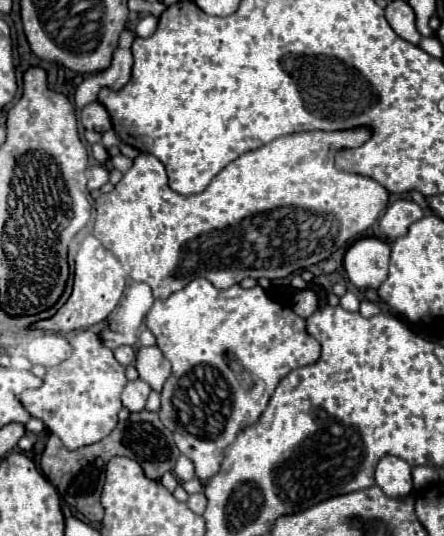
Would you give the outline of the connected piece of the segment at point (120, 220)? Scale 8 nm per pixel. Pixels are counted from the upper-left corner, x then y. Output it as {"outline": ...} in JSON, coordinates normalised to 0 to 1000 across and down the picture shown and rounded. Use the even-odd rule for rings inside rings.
{"outline":[[[795,237],[795,241],[777,241],[777,244],[678,244],[678,248],[660,248],[660,252],[642,252],[642,256],[628,256],[574,282],[561,282],[552,289],[543,289],[538,297],[529,297],[525,304],[516,304],[471,345],[457,360],[448,364],[403,364],[394,356],[385,356],[385,349],[376,345],[376,323],[372,323],[372,308],[336,289],[336,285],[318,285],[304,300],[300,300],[300,312],[277,326],[277,334],[259,345],[259,353],[241,364],[223,364],[218,375],[214,375],[214,394],[218,394],[218,409],[214,409],[214,424],[209,424],[209,438],[273,487],[273,498],[282,502],[282,509],[309,524],[309,528],[331,528],[345,543],[345,554],[349,558],[376,558],[385,547],[394,543],[408,543],[426,524],[444,521],[444,517],[462,517],[471,528],[480,528],[489,539],[516,539],[520,532],[547,524],[552,517],[574,517],[574,521],[588,521],[588,517],[601,517],[601,521],[633,521],[633,517],[646,517],[655,513],[660,506],[673,506],[673,502],[687,502],[696,494],[709,494],[727,483],[736,483],[750,468],[759,468],[768,457],[777,457],[782,450],[791,450],[791,442],[818,435],[822,427],[831,427],[854,397],[865,394],[872,386],[872,375],[876,375],[876,360],[863,345],[854,345],[849,338],[831,334],[831,330],[818,330],[818,326],[804,326],[804,323],[786,323],[786,319],[768,319],[759,315],[755,308],[755,297],[736,297],[736,282],[745,278],[750,285],[759,285],[764,278],[800,278],[800,274],[813,274],[822,263],[836,259],[836,237]],[[700,390],[709,397],[727,397],[727,401],[745,401],[745,412],[700,412]]]}

